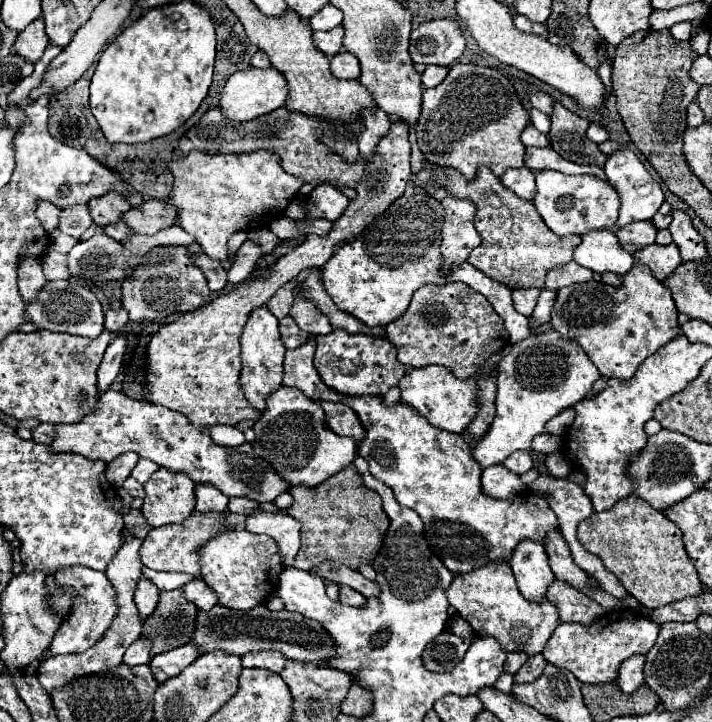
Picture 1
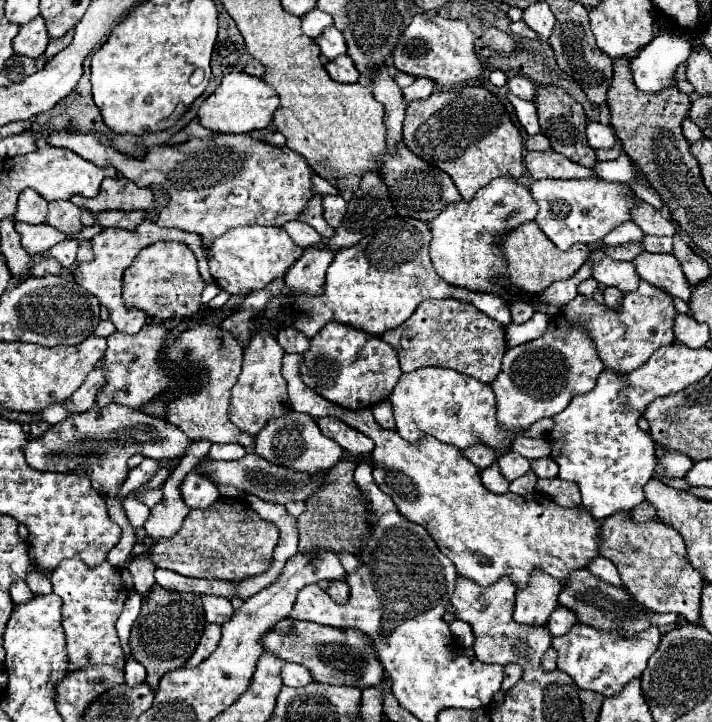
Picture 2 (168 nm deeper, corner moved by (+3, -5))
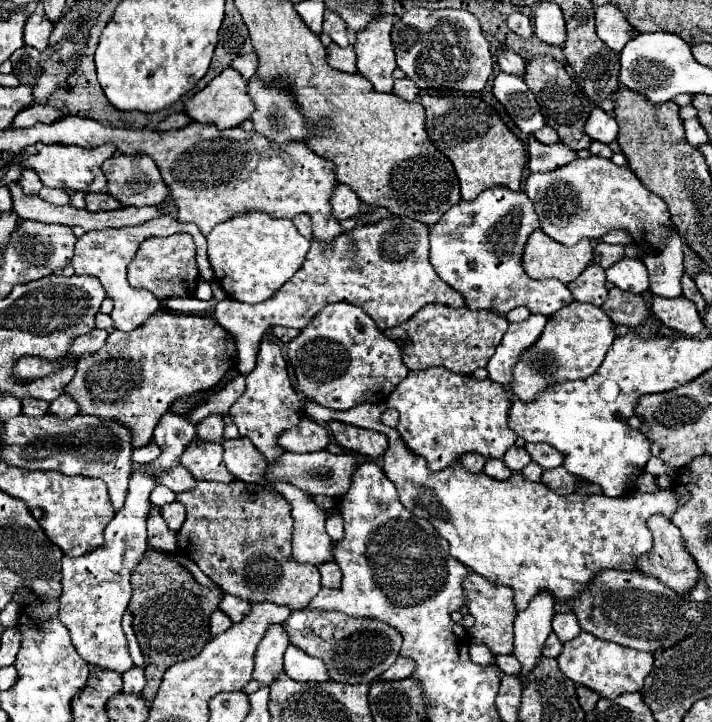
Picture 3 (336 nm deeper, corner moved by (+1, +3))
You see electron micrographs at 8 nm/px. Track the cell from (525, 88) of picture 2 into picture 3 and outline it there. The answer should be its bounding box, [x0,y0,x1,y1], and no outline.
[497,48,525,78]

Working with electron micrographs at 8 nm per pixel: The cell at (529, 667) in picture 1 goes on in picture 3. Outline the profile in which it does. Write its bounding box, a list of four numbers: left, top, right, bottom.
[543,632,563,658]

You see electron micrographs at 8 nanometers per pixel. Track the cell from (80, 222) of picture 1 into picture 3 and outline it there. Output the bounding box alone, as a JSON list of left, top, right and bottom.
[39,186,69,206]

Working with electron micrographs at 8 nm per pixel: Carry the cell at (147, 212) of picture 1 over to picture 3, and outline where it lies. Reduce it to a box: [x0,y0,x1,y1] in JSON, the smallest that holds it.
[85,192,123,212]

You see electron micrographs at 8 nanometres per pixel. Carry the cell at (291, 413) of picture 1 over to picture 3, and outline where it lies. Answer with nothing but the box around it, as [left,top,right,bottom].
[277,416,329,452]

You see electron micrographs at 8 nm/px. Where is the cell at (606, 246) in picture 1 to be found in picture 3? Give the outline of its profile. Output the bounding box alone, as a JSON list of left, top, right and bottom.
[605,258,649,294]

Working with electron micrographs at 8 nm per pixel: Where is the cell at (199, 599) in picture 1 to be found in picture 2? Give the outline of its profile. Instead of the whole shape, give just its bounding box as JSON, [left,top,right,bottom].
[201,596,235,624]

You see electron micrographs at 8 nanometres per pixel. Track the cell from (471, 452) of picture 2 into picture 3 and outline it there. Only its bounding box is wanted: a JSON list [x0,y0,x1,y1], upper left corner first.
[461,454,487,472]

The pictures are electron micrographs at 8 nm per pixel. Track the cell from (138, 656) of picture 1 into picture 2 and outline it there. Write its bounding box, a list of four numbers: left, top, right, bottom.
[125,658,145,688]

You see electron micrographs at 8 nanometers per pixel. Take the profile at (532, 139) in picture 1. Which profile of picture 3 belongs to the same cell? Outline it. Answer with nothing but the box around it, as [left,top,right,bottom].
[533,126,559,144]

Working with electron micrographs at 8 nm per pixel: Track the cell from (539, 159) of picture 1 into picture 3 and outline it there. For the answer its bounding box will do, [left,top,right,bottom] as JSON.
[527,136,577,172]

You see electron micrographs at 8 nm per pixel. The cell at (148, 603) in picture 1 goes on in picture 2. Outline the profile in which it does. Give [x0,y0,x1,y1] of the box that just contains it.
[129,554,155,596]

